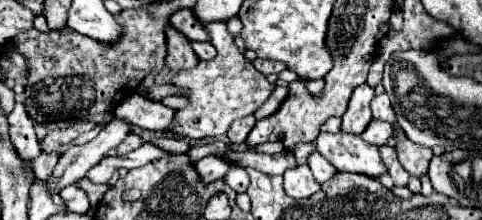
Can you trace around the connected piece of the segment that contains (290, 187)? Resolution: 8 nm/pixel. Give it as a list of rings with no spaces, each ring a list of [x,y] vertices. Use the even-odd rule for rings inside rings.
[[[298,166],[292,170],[284,172],[284,190],[288,196],[300,200],[300,198],[310,198],[314,192],[318,192],[322,186],[314,180],[310,168]]]

